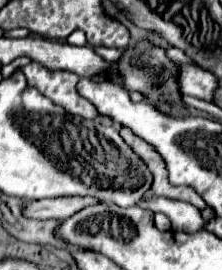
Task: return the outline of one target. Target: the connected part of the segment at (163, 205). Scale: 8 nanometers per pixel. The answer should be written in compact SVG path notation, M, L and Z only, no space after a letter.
M153 196L151 200L145 200L145 202L139 202L139 206L143 204L143 208L151 210L151 212L161 212L165 214L171 224L173 224L173 230L181 230L181 232L199 232L203 230L203 224L205 220L201 218L201 212L187 204L187 202L181 202L181 200L171 200L171 198L163 198L163 196Z

